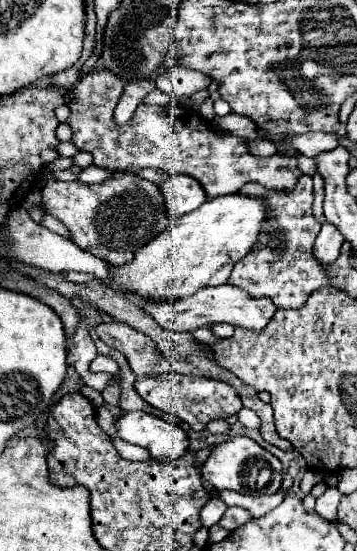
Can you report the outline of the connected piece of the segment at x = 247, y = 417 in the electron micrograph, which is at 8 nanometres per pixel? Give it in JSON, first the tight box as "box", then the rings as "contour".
{"box":[237,408,259,428],"contour":[[[249,408],[239,410],[239,412],[237,412],[237,418],[239,418],[239,422],[241,422],[243,426],[249,426],[249,428],[259,428],[259,418],[257,418],[257,414],[255,414],[253,410],[249,410]]]}

